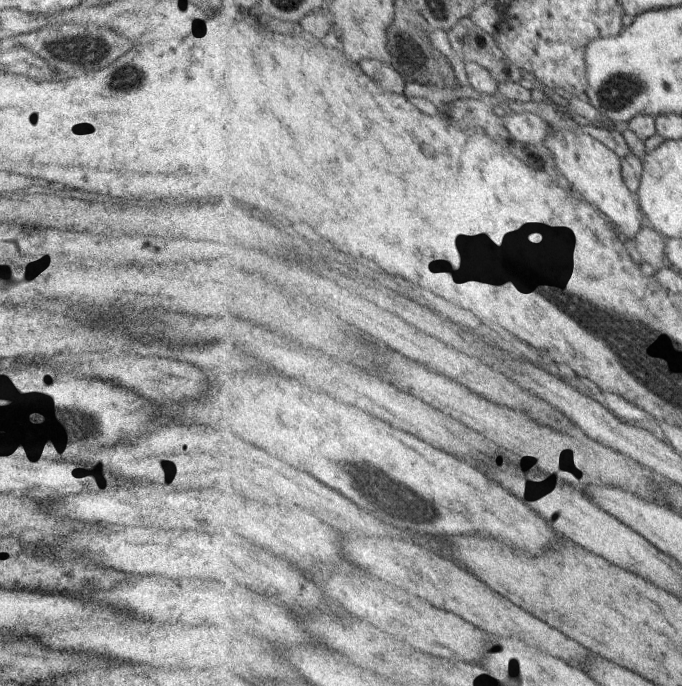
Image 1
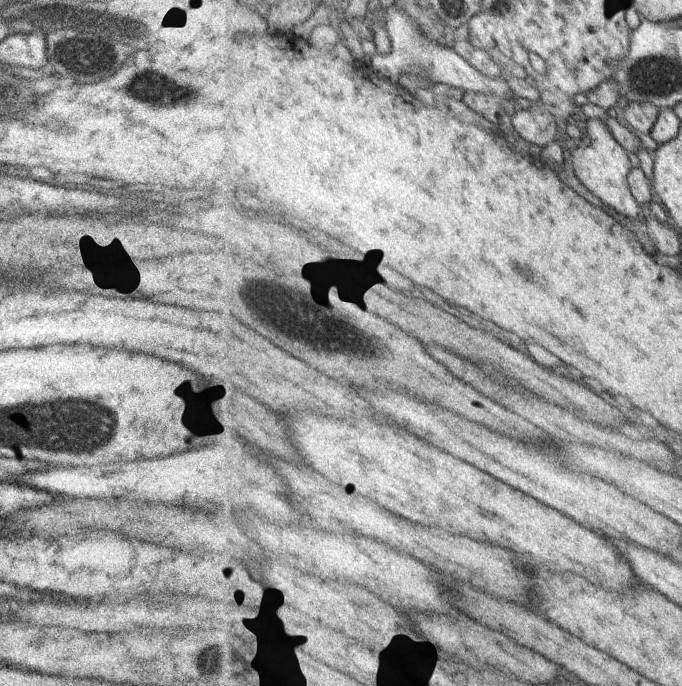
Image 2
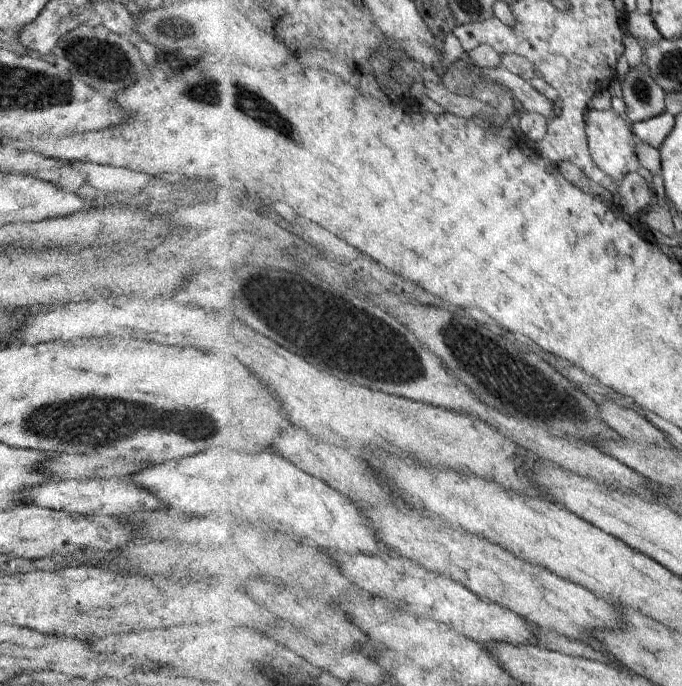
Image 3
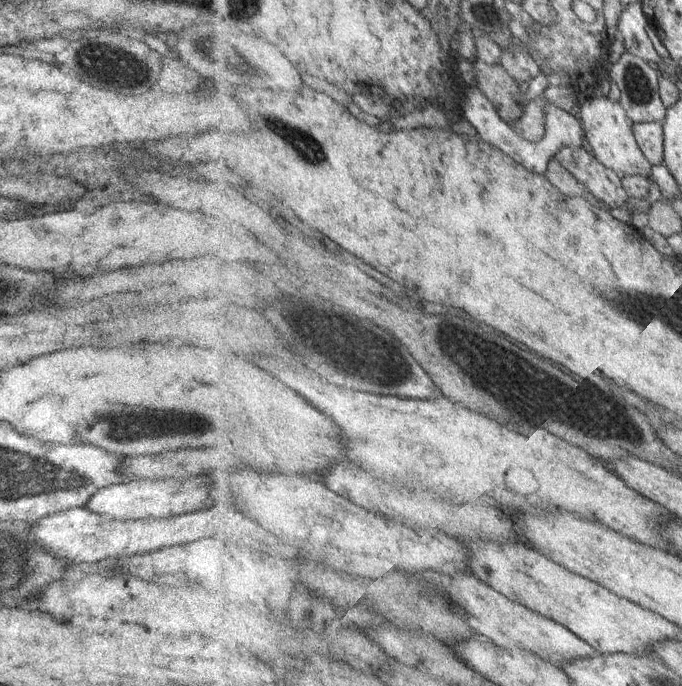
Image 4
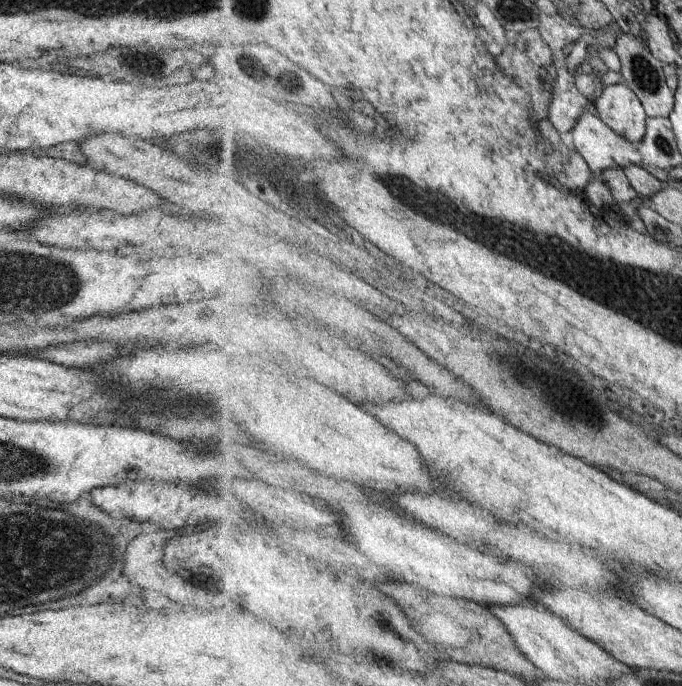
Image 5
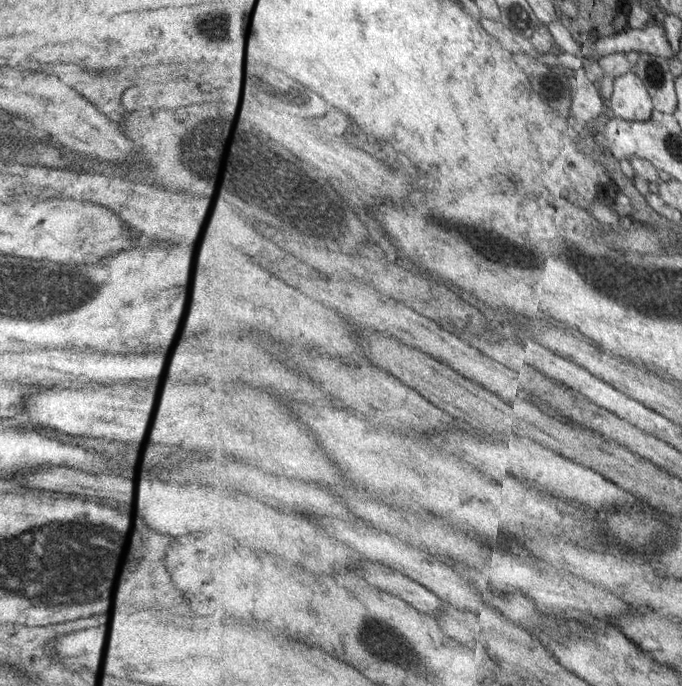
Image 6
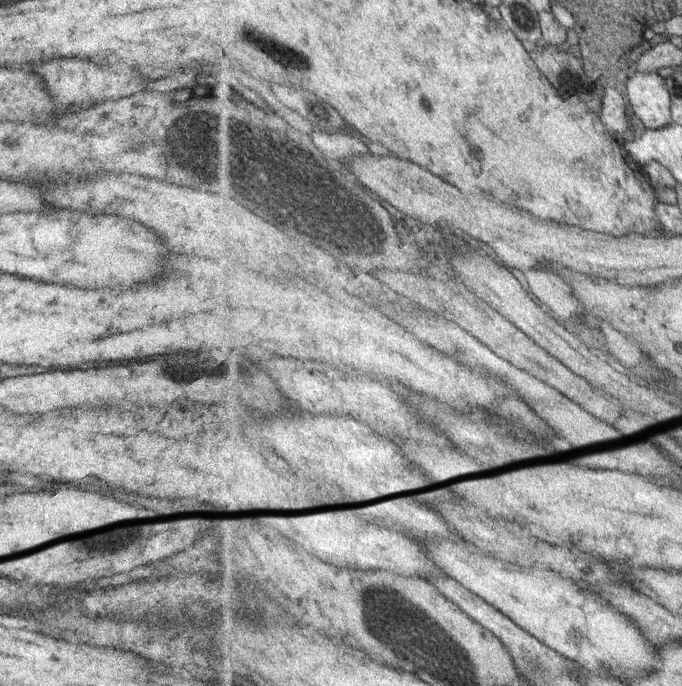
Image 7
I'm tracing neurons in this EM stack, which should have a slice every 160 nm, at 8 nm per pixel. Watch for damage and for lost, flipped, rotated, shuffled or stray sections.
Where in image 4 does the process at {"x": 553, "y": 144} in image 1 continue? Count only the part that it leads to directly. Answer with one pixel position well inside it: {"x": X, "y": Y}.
{"x": 610, "y": 131}

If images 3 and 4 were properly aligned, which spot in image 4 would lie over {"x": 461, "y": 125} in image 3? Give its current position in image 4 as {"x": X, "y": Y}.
{"x": 455, "y": 131}

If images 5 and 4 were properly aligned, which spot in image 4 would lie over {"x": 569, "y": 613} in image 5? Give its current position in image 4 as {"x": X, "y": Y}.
{"x": 575, "y": 607}

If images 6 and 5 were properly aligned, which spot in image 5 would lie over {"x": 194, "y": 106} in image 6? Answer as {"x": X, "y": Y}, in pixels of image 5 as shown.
{"x": 185, "y": 97}

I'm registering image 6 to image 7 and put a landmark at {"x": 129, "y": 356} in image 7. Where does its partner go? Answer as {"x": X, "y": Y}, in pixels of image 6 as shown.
{"x": 145, "y": 355}

